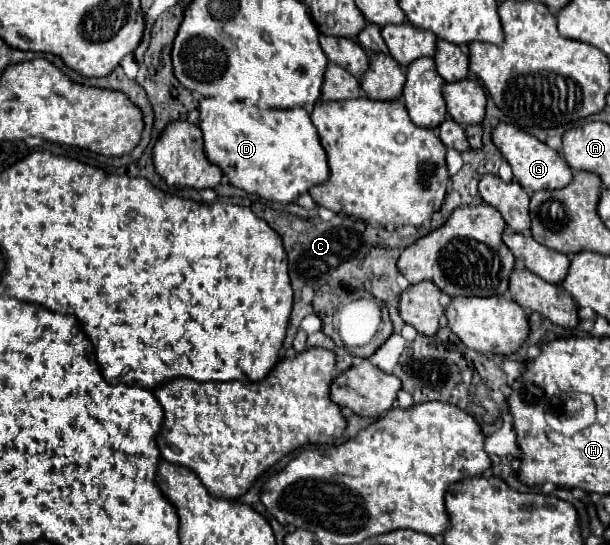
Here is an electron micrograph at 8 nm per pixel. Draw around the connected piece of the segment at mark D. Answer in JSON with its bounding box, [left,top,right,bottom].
[198,96,328,202]

